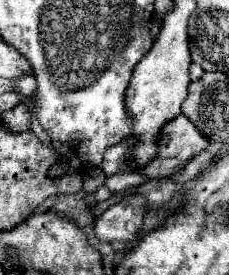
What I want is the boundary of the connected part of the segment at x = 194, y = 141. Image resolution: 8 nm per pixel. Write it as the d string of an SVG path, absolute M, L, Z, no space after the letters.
M179 115L163 127L159 153L147 167L141 169L141 173L153 179L169 177L183 169L193 155L207 149L207 145L207 137L203 137L185 115Z

